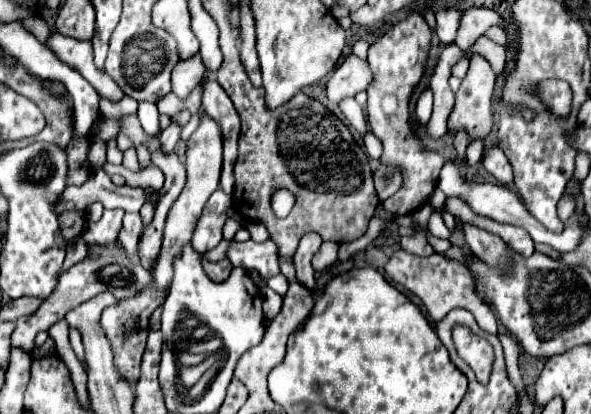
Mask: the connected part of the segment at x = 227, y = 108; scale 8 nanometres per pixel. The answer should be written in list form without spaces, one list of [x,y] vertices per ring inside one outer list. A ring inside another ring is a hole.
[[[210,77],[202,83],[202,111],[208,113],[214,121],[220,123],[224,133],[224,167],[222,167],[222,179],[220,189],[224,193],[232,193],[234,189],[234,163],[238,157],[238,135],[240,135],[240,117],[226,95],[226,91],[220,87],[220,83]]]

